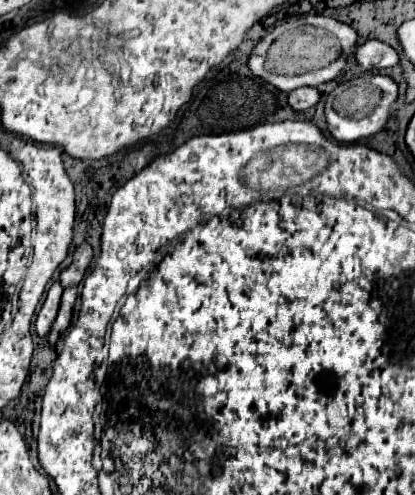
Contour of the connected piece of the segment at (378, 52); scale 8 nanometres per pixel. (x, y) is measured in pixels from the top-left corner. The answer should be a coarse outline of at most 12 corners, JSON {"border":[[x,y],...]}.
{"border":[[367,40],[355,50],[365,70],[399,64],[399,54],[381,40]]}

